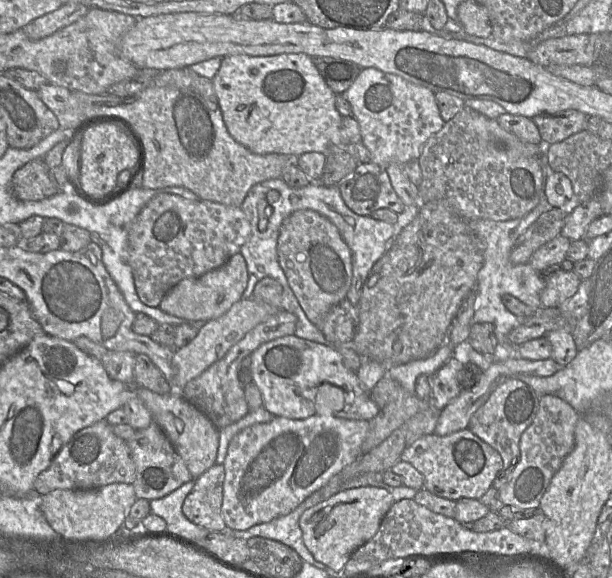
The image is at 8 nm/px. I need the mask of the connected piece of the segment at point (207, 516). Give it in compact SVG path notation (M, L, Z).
M217 463L193 479L193 489L182 505L182 512L189 521L213 532L226 528L221 511L224 479L224 465Z

